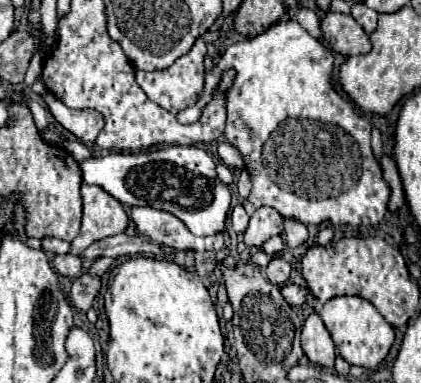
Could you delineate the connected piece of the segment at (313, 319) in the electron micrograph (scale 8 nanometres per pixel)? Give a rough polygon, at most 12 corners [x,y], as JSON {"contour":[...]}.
{"contour":[[317,313],[305,319],[303,353],[313,365],[333,367],[335,345]]}

